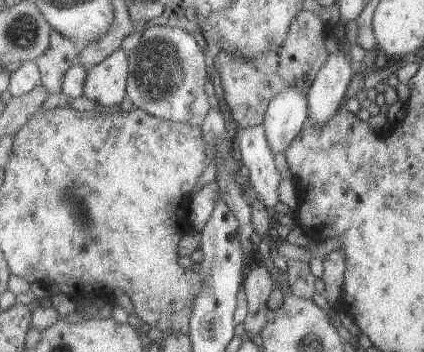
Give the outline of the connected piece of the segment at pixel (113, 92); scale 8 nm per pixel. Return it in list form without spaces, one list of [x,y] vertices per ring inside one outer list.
[[[115,51],[90,69],[84,86],[84,96],[101,107],[115,107],[128,98],[130,53]]]

